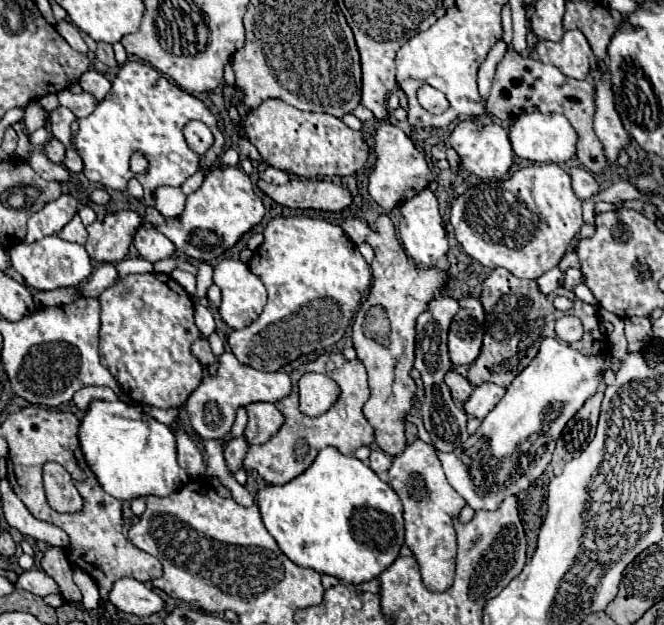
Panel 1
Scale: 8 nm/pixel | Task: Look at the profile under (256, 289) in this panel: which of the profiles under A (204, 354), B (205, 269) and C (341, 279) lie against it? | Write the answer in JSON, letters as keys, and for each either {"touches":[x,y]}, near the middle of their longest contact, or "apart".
{"A":"apart","B":{"touches":[213,275]},"C":{"touches":[266,298]}}

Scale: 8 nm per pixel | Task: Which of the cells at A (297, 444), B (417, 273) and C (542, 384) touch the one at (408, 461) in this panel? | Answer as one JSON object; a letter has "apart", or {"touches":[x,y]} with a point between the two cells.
{"A":"apart","B":{"touches":[399,454]},"C":{"touches":[447,479]}}

